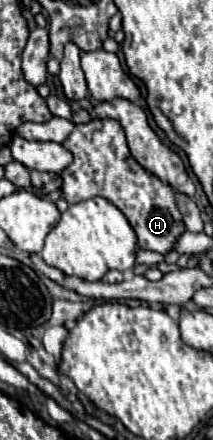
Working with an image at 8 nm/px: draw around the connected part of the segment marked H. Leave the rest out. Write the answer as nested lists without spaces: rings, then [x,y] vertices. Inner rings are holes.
[[[105,118],[77,124],[63,146],[73,154],[73,162],[59,174],[63,180],[61,192],[69,204],[103,196],[125,214],[137,234],[139,248],[155,250],[159,254],[173,250],[173,242],[185,230],[175,204],[175,190],[137,164],[127,148],[125,132],[117,120]]]

